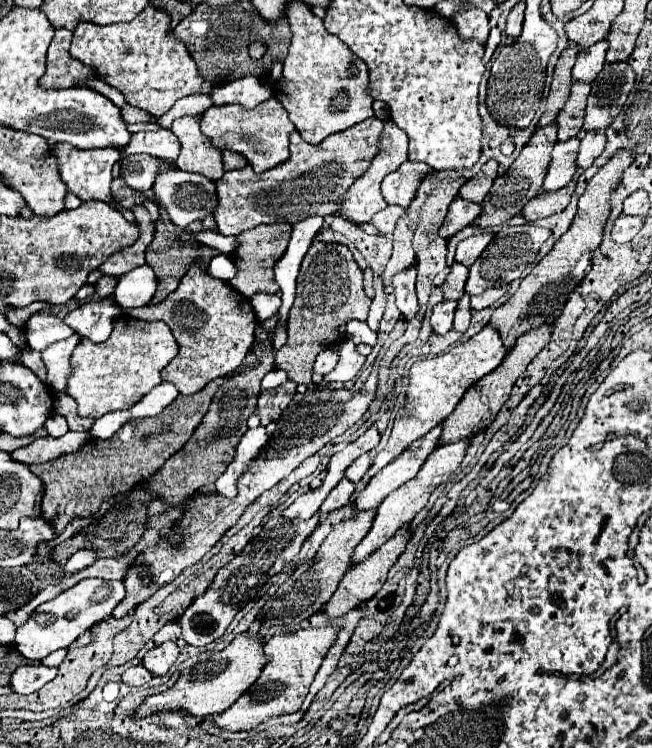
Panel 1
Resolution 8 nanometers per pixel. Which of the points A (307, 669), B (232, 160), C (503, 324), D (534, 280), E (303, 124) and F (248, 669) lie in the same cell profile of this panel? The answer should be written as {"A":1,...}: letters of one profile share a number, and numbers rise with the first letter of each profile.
{"A":1,"B":2,"C":3,"D":3,"E":4,"F":5}

